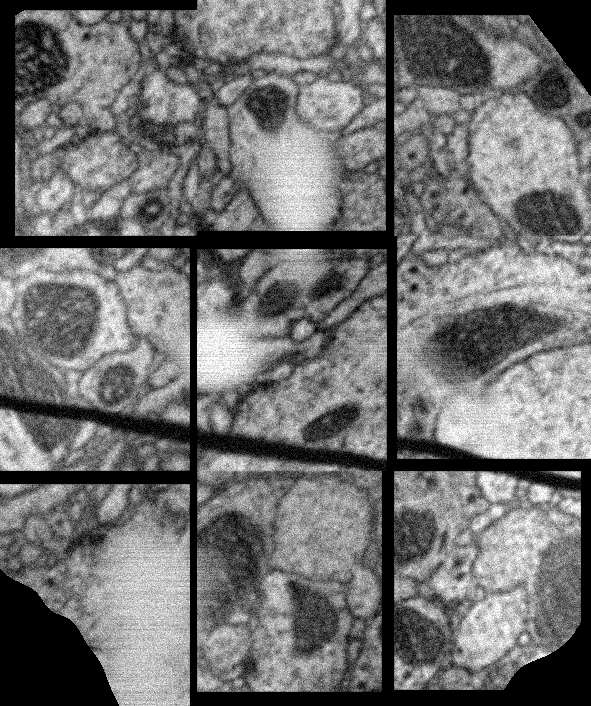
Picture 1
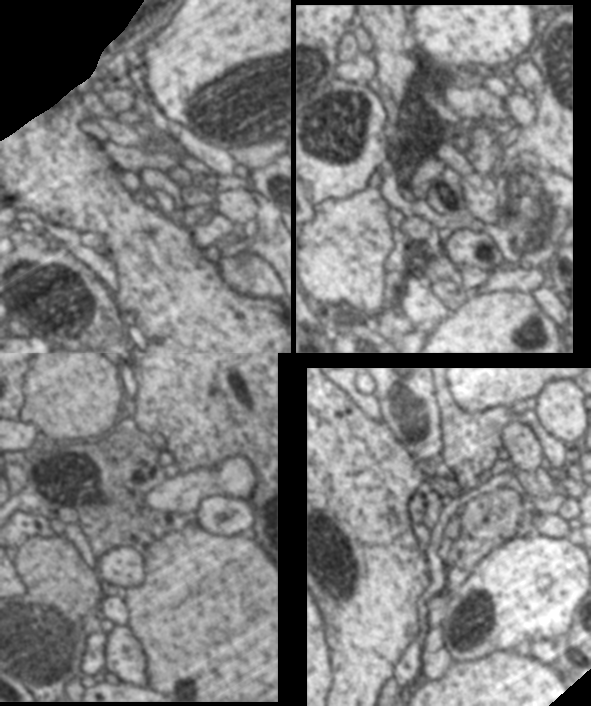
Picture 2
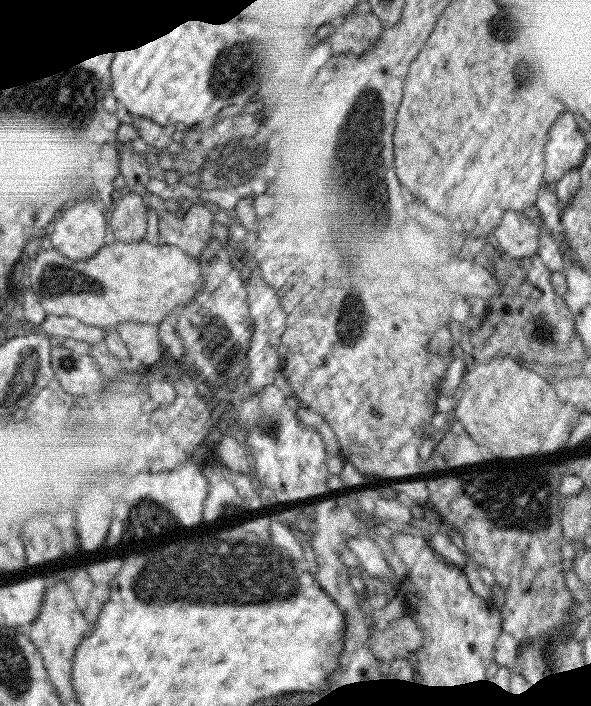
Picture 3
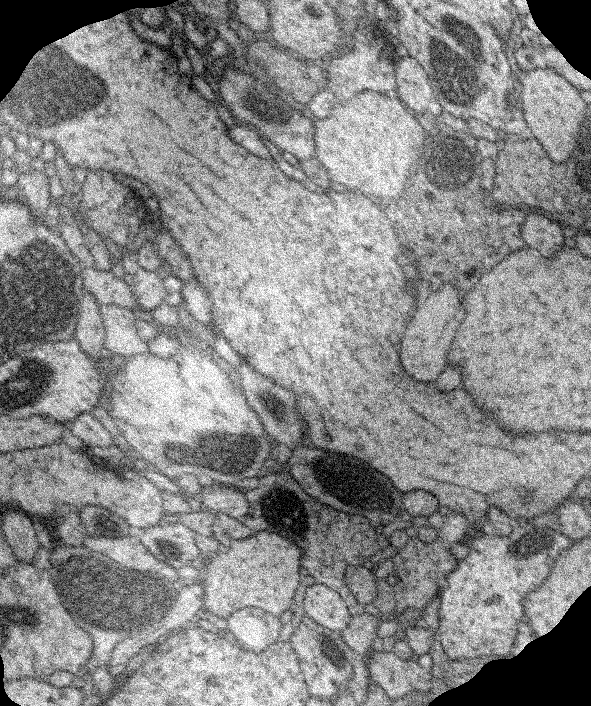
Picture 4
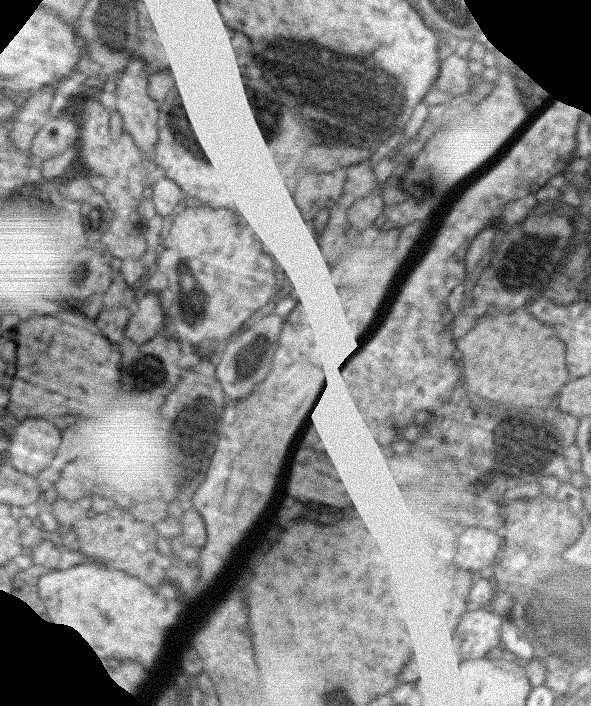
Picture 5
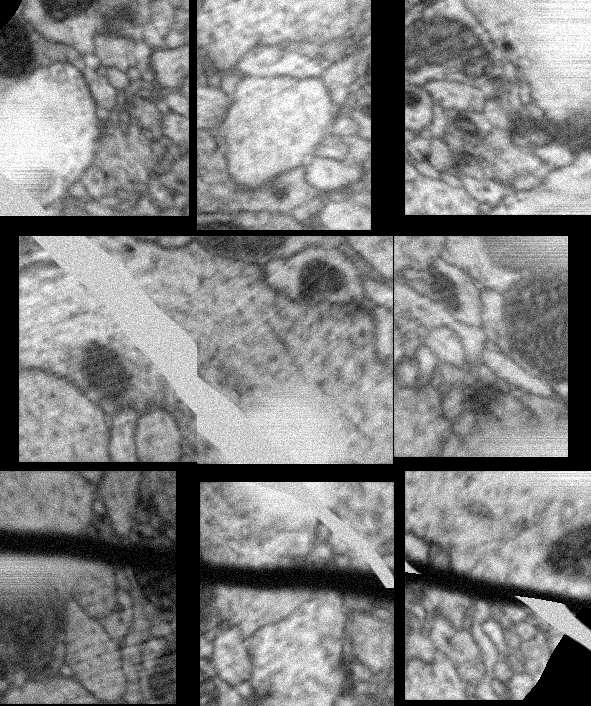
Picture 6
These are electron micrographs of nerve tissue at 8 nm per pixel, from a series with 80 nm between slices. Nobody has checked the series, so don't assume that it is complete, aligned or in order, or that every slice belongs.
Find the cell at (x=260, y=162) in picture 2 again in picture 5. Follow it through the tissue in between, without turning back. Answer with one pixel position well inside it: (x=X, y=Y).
(x=322, y=159)

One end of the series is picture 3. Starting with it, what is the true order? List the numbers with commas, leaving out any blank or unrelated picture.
3, 1, 2, 6, 5, 4

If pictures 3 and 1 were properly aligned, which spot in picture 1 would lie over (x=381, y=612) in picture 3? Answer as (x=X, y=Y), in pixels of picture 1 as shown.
(x=71, y=525)

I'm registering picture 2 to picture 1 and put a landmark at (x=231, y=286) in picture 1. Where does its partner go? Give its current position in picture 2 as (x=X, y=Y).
(x=376, y=302)

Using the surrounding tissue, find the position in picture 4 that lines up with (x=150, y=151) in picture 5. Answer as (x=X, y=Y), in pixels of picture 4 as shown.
(x=44, y=432)

